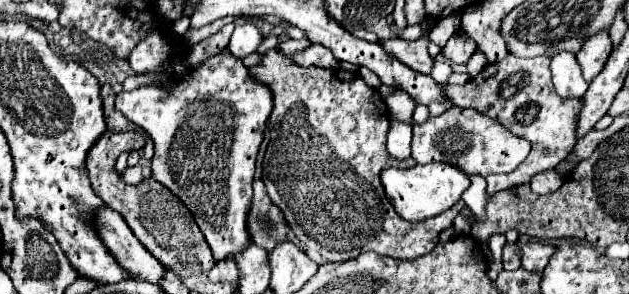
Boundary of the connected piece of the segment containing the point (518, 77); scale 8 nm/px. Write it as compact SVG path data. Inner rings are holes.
M507 55L503 61L499 63L491 63L487 65L477 77L473 77L471 81L467 81L465 85L443 85L443 93L445 99L455 105L455 107L473 107L475 111L499 121L505 129L509 129L513 135L527 139L531 143L531 153L529 157L511 173L507 175L489 175L487 181L487 195L495 195L497 191L515 187L519 183L527 183L533 179L533 175L537 173L545 173L549 169L555 169L575 147L575 133L573 129L577 127L577 109L581 109L581 101L563 101L561 97L557 97L553 83L551 83L551 69L549 69L549 61L545 61L545 57L533 57L533 59L521 59L521 57L513 57Z

